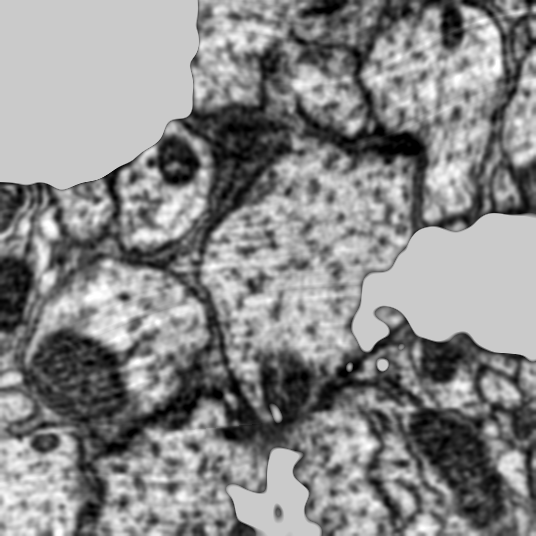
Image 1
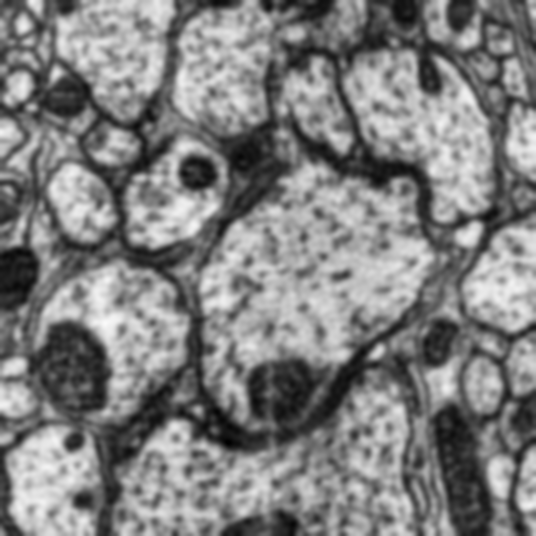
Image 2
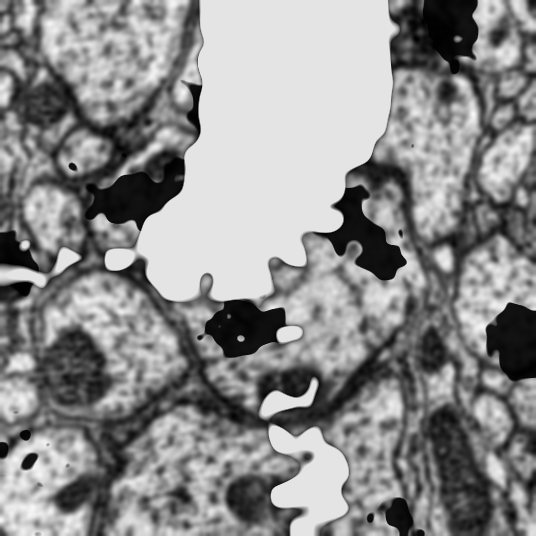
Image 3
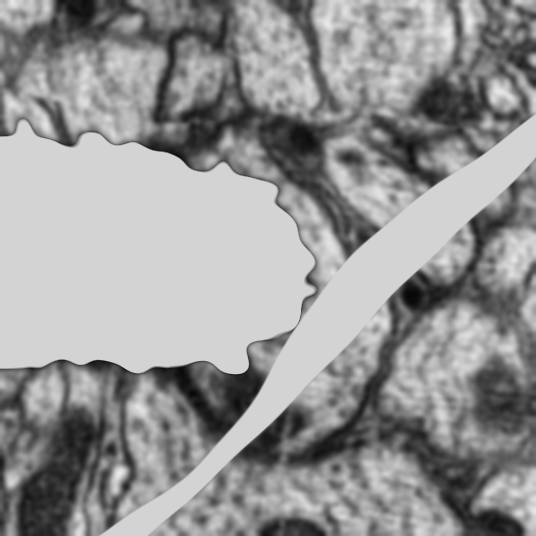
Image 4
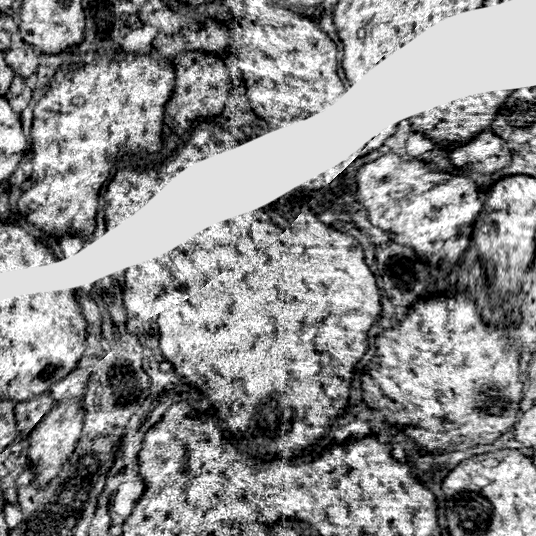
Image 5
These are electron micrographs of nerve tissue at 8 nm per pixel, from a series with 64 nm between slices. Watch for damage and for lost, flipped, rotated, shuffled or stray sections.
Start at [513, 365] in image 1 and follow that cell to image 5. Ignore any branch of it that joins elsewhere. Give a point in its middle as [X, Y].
[32, 415]

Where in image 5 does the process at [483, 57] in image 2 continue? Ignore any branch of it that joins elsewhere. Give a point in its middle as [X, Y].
[24, 61]

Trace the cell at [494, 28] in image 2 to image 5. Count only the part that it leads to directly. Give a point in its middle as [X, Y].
[2, 31]

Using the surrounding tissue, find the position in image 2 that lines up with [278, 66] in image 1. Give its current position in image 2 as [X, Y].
[274, 76]

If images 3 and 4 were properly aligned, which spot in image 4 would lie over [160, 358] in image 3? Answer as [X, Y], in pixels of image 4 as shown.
[407, 382]

